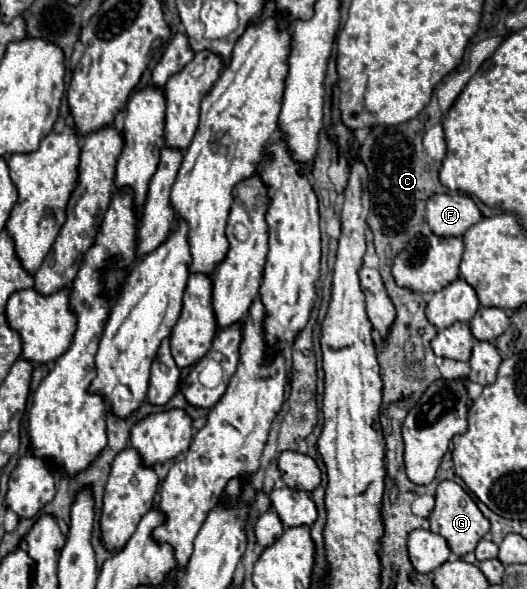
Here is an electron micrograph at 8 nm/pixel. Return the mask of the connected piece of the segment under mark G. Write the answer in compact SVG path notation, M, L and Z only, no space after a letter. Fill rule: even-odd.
M443 481L437 487L437 495L435 495L435 509L429 515L429 523L431 523L431 531L437 535L443 535L451 547L451 551L457 557L463 557L465 553L473 551L475 545L485 537L485 533L489 531L489 521L483 517L483 513L479 511L477 503L471 499L471 495L457 485L455 481Z

